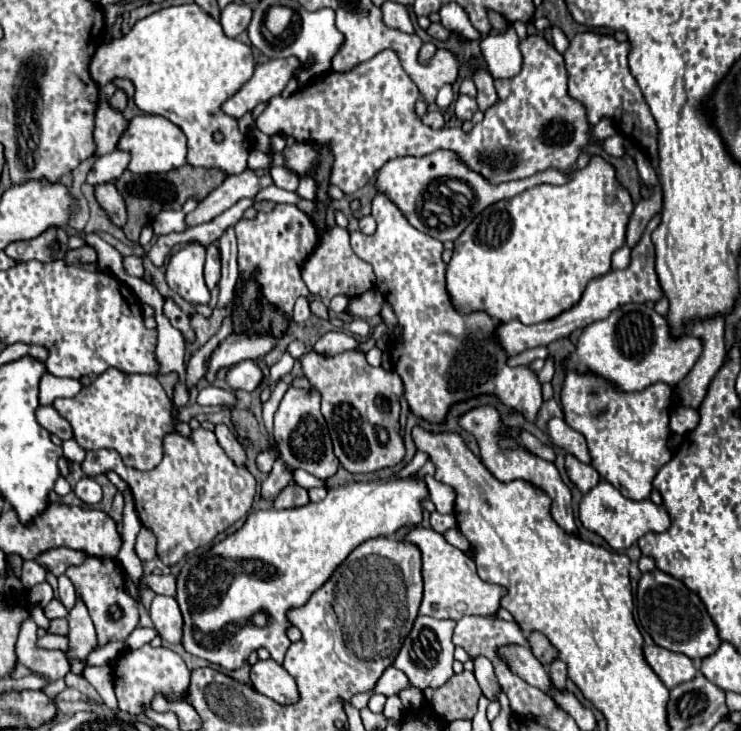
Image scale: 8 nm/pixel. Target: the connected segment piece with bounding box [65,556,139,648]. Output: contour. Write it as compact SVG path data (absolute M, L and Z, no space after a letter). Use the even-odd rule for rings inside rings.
M93 556L81 566L73 566L65 572L71 582L77 588L77 596L87 604L87 610L93 618L95 630L97 630L97 648L103 648L109 642L119 642L125 640L139 624L139 612L135 600L125 592L123 586L123 568L117 560L113 558L97 558L93 562Z

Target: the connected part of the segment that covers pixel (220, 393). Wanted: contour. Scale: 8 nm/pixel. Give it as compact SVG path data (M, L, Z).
M207 386L207 388L203 388L199 392L197 402L201 406L235 406L237 398L235 398L235 394L231 394L227 390L221 390L221 388L215 388L215 386Z

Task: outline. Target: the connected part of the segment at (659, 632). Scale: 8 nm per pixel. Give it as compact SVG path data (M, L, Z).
M653 570L641 576L639 588L637 588L637 614L639 622L645 628L645 632L655 640L657 646L667 648L671 652L681 652L693 660L703 660L717 652L721 646L721 638L717 634L717 626L713 618L709 616L705 604L701 598L691 592L681 580L661 572Z

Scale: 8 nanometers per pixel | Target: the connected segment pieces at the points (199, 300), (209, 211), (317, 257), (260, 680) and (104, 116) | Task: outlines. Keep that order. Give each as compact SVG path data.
M191 242L173 254L167 264L165 278L169 288L191 304L207 304L211 298L203 280L203 262L205 246Z
M245 170L237 176L227 176L219 188L209 192L199 202L199 206L185 216L187 228L193 228L197 224L213 220L215 216L219 216L221 212L231 208L241 198L253 198L259 190L263 190L271 182L273 180L269 176L255 176L253 170Z
M335 226L331 230L327 230L327 234L321 238L317 250L305 262L303 282L309 286L309 292L317 298L333 298L337 294L355 298L375 286L375 272L373 272L371 264L367 264L359 256L355 256L355 252L351 250L349 232Z
M257 660L251 666L251 682L255 690L273 698L279 704L293 704L299 700L293 676L275 660Z
M107 84L99 90L99 94L101 96L99 96L99 108L95 112L95 130L93 130L95 158L113 152L117 146L117 140L127 128L127 120L123 118L123 114L113 110L109 104L111 96L115 94L115 86Z

